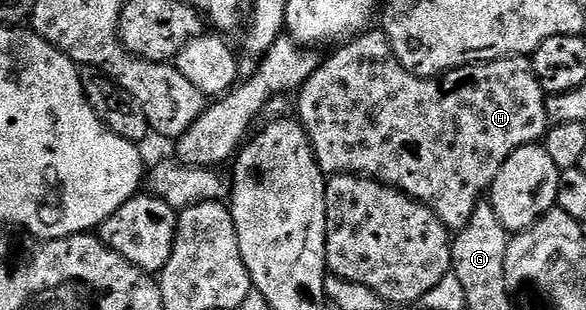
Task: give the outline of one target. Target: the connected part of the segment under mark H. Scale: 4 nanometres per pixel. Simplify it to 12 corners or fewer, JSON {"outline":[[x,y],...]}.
{"outline":[[382,30],[298,89],[324,176],[461,230],[547,135],[525,56],[414,76]]}

